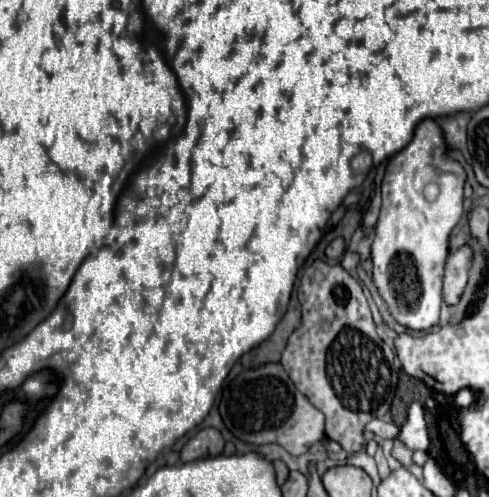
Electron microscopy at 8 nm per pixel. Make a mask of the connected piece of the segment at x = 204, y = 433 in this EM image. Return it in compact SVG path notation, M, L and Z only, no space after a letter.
M202 429L192 437L180 452L180 460L184 463L198 459L198 457L208 457L208 455L218 455L224 449L224 439L218 429Z

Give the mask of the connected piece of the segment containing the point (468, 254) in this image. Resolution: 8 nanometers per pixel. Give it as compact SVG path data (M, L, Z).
M462 245L446 259L446 271L444 271L444 287L442 287L442 299L448 305L456 305L468 285L468 269L472 263L472 249L470 245Z

